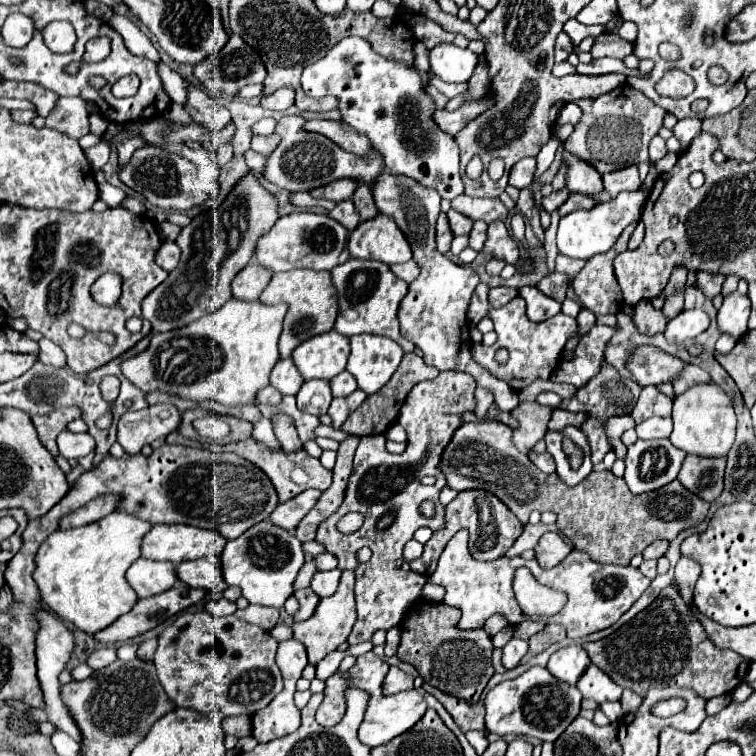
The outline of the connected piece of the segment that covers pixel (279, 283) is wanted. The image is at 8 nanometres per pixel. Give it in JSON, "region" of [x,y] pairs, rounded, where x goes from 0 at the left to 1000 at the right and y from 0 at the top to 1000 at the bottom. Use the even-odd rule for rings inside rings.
{"region":[[[392,356],[378,361],[362,361],[354,380],[347,385],[344,398],[349,403],[365,403],[378,401],[381,414],[376,419],[376,435],[368,451],[370,475],[381,475],[384,467],[405,448],[431,440],[439,435],[444,417],[447,417],[447,401],[444,401],[444,382],[437,372],[434,358],[410,358],[410,356]]]}

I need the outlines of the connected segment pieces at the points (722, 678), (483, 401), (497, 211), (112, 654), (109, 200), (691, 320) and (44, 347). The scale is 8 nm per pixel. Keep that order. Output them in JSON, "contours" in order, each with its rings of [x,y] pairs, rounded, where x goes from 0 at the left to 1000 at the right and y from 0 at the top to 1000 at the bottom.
{"contours":[[[[886,774],[876,779],[876,784],[854,803],[847,808],[831,827],[823,827],[817,835],[804,840],[804,845],[794,845],[786,851],[772,851],[770,853],[786,880],[804,890],[804,896],[817,903],[825,911],[836,911],[847,922],[862,909],[884,909],[884,906],[897,906],[897,909],[910,909],[926,922],[947,922],[947,919],[960,919],[960,914],[971,914],[987,896],[989,890],[989,874],[979,869],[974,861],[966,858],[947,858],[934,837],[929,835],[929,827],[923,824],[921,816],[915,816],[915,808],[910,808],[907,798],[902,795],[899,784]]],[[[632,511],[628,517],[628,528],[628,549],[632,554],[638,554],[644,546],[647,538],[652,534],[653,525],[648,517]]],[[[616,255],[598,263],[598,276],[603,276],[606,282],[614,282],[624,292],[638,290],[640,295],[669,292],[672,287],[672,276],[661,263],[630,263],[630,261],[619,261]]],[[[153,853],[135,856],[135,858],[124,861],[124,864],[114,872],[114,877],[119,880],[119,885],[124,885],[124,888],[130,888],[130,885],[146,880],[148,874],[153,874]]],[[[135,242],[135,245],[130,247],[130,253],[132,253],[132,263],[135,263],[143,274],[156,274],[159,266],[167,261],[167,255],[164,255],[161,250],[156,250],[156,247],[146,245],[146,242]]],[[[915,409],[915,411],[902,411],[897,419],[886,422],[878,446],[884,454],[905,454],[910,448],[923,446],[929,438],[934,438],[939,430],[937,417],[929,409]]],[[[56,446],[56,448],[50,451],[50,456],[53,456],[53,470],[50,470],[50,475],[53,475],[56,480],[69,483],[69,485],[85,485],[85,483],[87,483],[85,464],[82,464],[74,454],[69,454],[66,448]]]]}

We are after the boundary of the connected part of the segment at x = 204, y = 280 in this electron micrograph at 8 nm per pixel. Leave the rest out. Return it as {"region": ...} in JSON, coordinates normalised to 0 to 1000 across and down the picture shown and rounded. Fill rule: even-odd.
{"region":[[[336,229],[323,231],[294,271],[259,284],[233,313],[241,329],[235,353],[188,398],[188,417],[201,427],[201,438],[228,438],[291,409],[307,393],[304,372],[333,343],[339,316],[352,308],[365,290],[368,263],[349,250]]]}

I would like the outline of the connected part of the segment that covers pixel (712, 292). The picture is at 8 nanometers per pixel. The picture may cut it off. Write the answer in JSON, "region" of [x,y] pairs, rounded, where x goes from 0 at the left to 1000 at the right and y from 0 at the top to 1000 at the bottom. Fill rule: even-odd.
{"region":[[[923,361],[921,364],[921,369],[923,369],[923,380],[926,380],[926,385],[931,388],[931,393],[934,396],[942,396],[942,393],[947,393],[950,388],[952,388],[952,382],[955,382],[955,374],[958,374],[958,364],[939,364],[939,361]]]}

